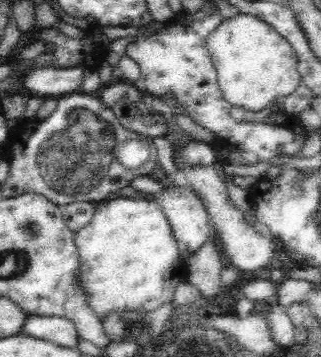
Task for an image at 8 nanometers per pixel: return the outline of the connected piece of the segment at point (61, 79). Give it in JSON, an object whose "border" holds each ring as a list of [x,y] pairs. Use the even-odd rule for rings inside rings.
{"border":[[[41,67],[27,74],[21,80],[21,87],[41,97],[60,99],[65,95],[81,91],[85,72],[81,67],[66,69]]]}

